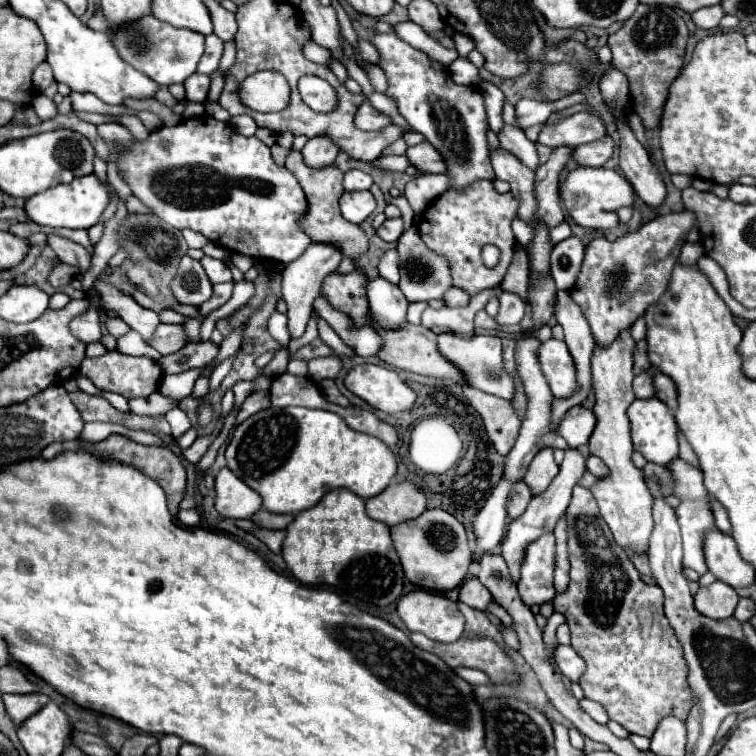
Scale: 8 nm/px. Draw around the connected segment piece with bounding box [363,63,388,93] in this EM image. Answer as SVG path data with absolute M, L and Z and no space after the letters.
M368 63L363 70L366 72L373 88L380 93L385 93L388 88L388 82L383 70L372 63Z

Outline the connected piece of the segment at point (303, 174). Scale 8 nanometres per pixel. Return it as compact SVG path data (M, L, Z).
M292 151L288 155L286 167L296 175L296 179L302 185L302 189L306 191L306 197L308 197L310 207L308 207L308 215L302 219L302 223L304 223L304 229L310 235L310 239L312 241L332 241L332 243L338 243L344 255L348 255L352 259L358 259L366 251L368 239L364 237L364 233L360 231L360 227L354 225L354 223L348 223L342 217L340 209L338 209L338 199L344 193L344 187L342 187L344 173L336 165L328 165L328 167L320 167L320 169L308 167L304 163L300 151Z

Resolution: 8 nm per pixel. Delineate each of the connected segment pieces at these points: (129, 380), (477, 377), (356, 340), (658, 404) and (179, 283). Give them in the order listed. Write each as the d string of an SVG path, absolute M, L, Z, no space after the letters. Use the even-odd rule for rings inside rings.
M118 349L108 351L102 357L94 357L94 359L84 359L80 369L82 375L86 375L100 391L110 391L110 393L118 393L122 397L136 399L136 397L148 397L152 395L160 383L162 383L162 369L156 361L148 359L148 357L134 357L134 355L124 355Z
M486 333L486 335L476 335L474 339L466 341L466 339L460 339L456 337L454 339L454 345L452 345L452 335L440 335L438 337L438 351L452 361L452 353L454 353L454 361L456 361L456 367L460 367L466 375L466 381L484 391L484 393L492 393L492 395L498 395L502 399L512 399L512 391L514 391L514 379L504 371L504 363L502 363L502 339L498 335L492 335L492 333Z
M322 295L314 301L314 311L324 317L330 327L340 335L340 339L350 345L360 357L372 357L372 355L378 355L380 351L380 345L384 343L382 341L382 335L372 329L372 327L358 327L354 329L354 325L350 323L348 315L336 311Z
M656 397L636 399L628 407L632 443L646 461L666 465L678 455L674 413Z
M188 255L182 257L178 275L170 283L170 289L180 303L194 305L194 307L200 307L200 303L204 303L212 297L212 283L210 283L204 267L200 265L200 261L196 261Z

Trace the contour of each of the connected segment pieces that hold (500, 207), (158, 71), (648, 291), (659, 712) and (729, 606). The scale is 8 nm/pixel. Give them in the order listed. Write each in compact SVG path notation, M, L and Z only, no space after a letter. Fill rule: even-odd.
M480 179L464 187L464 191L450 189L436 197L420 215L418 233L432 251L444 255L450 261L454 285L468 291L470 295L476 295L486 287L498 285L506 275L514 253L514 233L510 223L516 217L516 209L518 203L512 193L500 195L494 191L492 181ZM486 243L500 247L500 263L492 269L488 269L480 257L480 249Z
M154 15L142 17L140 21L124 29L118 29L112 35L112 43L128 65L146 73L150 79L154 79L160 85L184 83L184 79L196 73L198 61L204 53L204 35L190 29L176 29L170 23L156 19Z
M684 209L660 215L644 223L636 233L628 233L616 241L606 241L604 237L590 241L578 281L570 289L570 295L580 305L598 343L612 343L622 329L630 327L652 303L660 299L694 223L696 213Z
M580 485L574 487L572 501L566 509L566 521L570 583L566 591L556 593L554 611L566 617L566 623L572 631L572 647L586 661L586 673L580 679L584 695L600 703L606 709L608 717L628 729L628 733L650 737L656 731L658 721L666 715L674 715L684 721L692 707L692 695L686 683L682 649L664 615L664 597L660 587L646 585L640 579L640 573L632 565L626 551L612 539L612 531L604 523L590 489L584 489Z
M714 581L712 585L698 589L698 593L694 595L694 607L706 617L726 619L734 613L738 599L738 593L730 585Z

